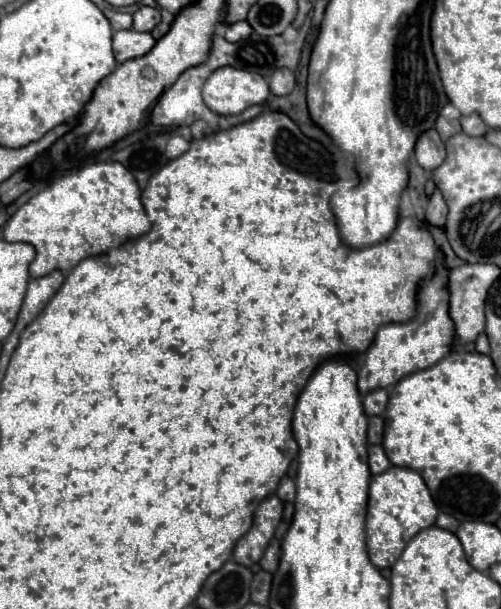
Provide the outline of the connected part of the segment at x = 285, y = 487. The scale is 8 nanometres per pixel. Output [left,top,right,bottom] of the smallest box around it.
[276,476,296,502]

